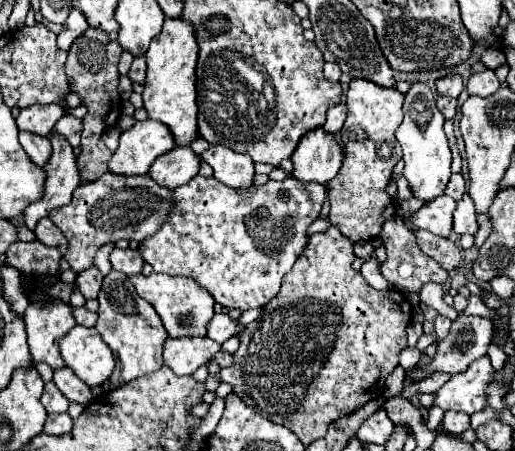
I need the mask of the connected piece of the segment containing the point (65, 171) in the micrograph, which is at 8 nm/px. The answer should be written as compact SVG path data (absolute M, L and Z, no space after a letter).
M52 135L50 141L52 141L54 151L48 163L44 165L44 171L48 175L44 197L42 201L30 203L24 209L24 223L28 229L34 229L38 219L46 217L54 207L68 205L74 189L80 185L80 171L78 171L76 155L70 143L66 143L62 135Z

